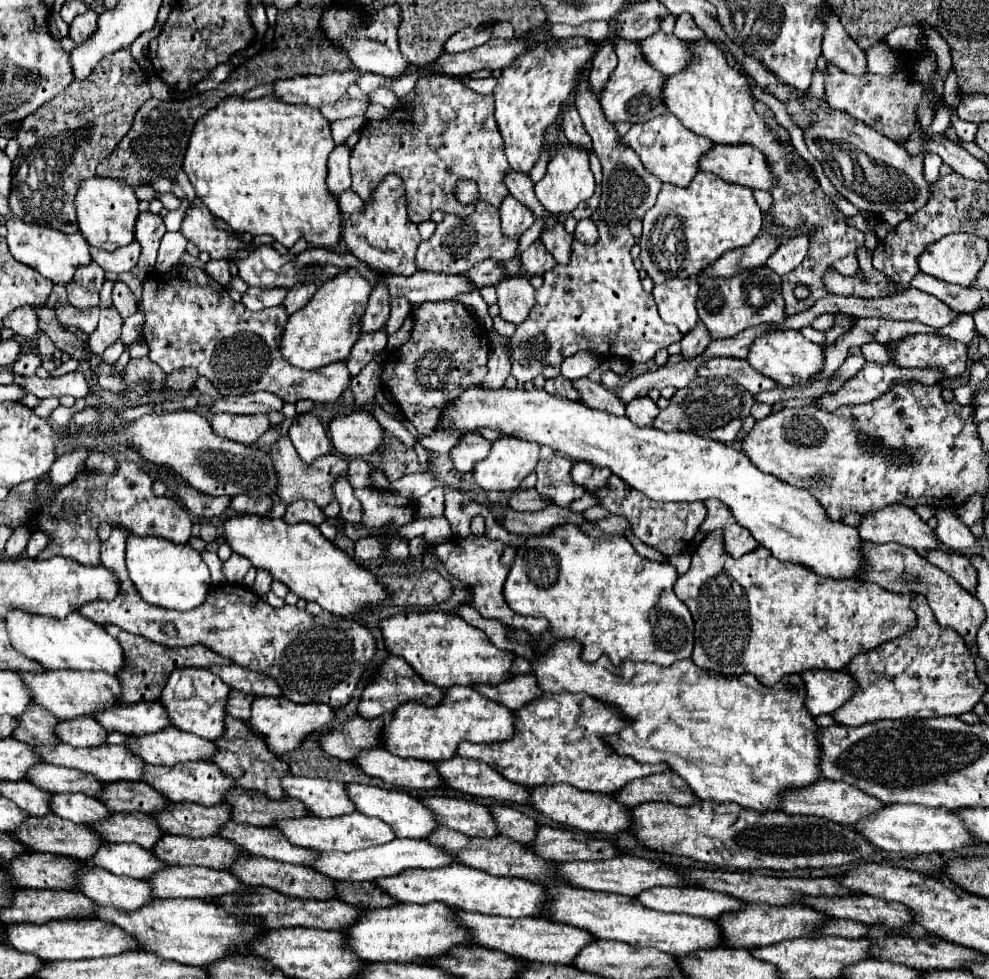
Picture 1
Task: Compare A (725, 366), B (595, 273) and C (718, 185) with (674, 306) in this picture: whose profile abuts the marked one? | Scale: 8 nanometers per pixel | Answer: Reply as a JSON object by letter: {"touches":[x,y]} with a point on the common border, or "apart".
{"A":"apart","B":{"touches":[661,316]},"C":{"touches":[674,278]}}

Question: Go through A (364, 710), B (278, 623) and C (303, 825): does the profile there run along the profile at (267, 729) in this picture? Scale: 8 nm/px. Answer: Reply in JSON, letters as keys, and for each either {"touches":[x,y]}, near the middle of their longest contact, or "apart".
{"A":"apart","B":{"touches":[307,703]},"C":"apart"}

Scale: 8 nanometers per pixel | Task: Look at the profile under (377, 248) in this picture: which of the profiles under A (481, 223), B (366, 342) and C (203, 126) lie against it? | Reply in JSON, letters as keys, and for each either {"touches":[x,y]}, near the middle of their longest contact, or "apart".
{"A":{"touches":[416,255]},"B":"apart","C":{"touches":[341,230]}}

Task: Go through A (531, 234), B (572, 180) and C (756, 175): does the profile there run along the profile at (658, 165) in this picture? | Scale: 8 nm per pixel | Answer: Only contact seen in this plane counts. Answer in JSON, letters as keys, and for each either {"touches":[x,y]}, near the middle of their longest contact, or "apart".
{"A":"apart","B":"apart","C":{"touches":[700,157]}}

